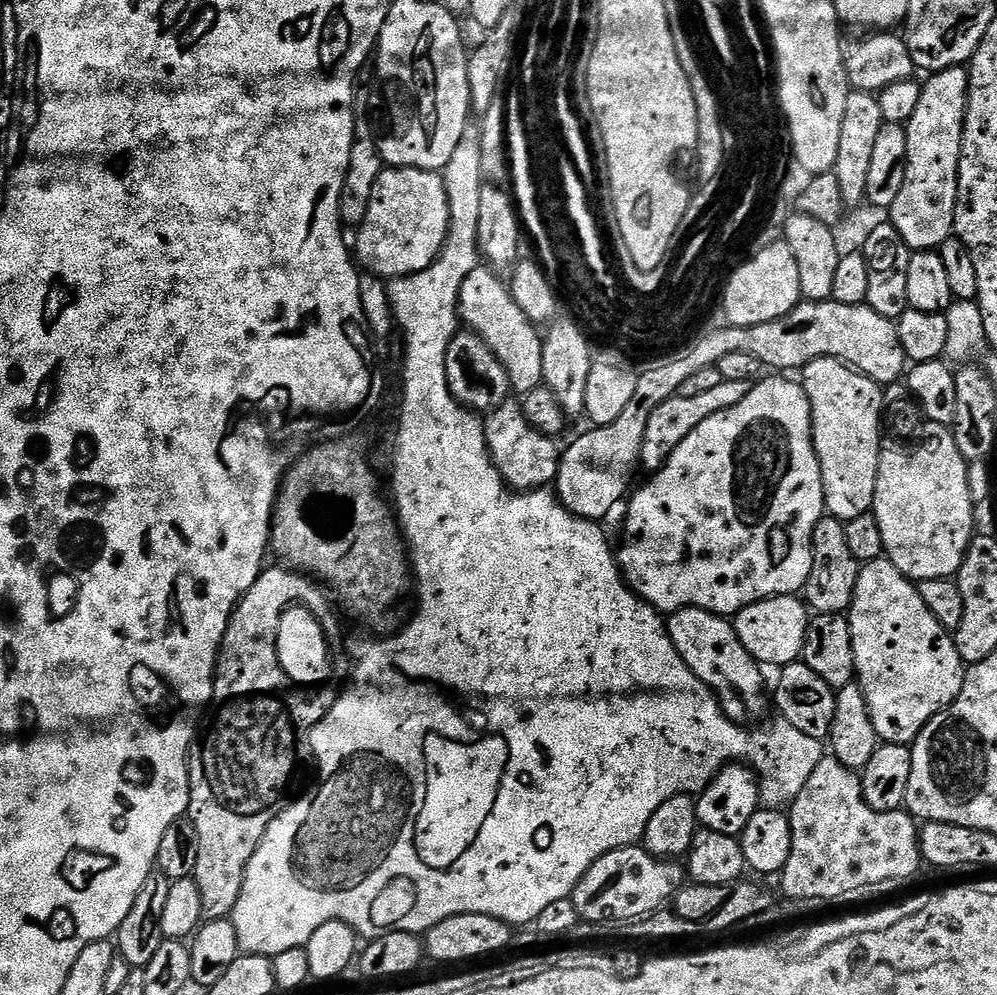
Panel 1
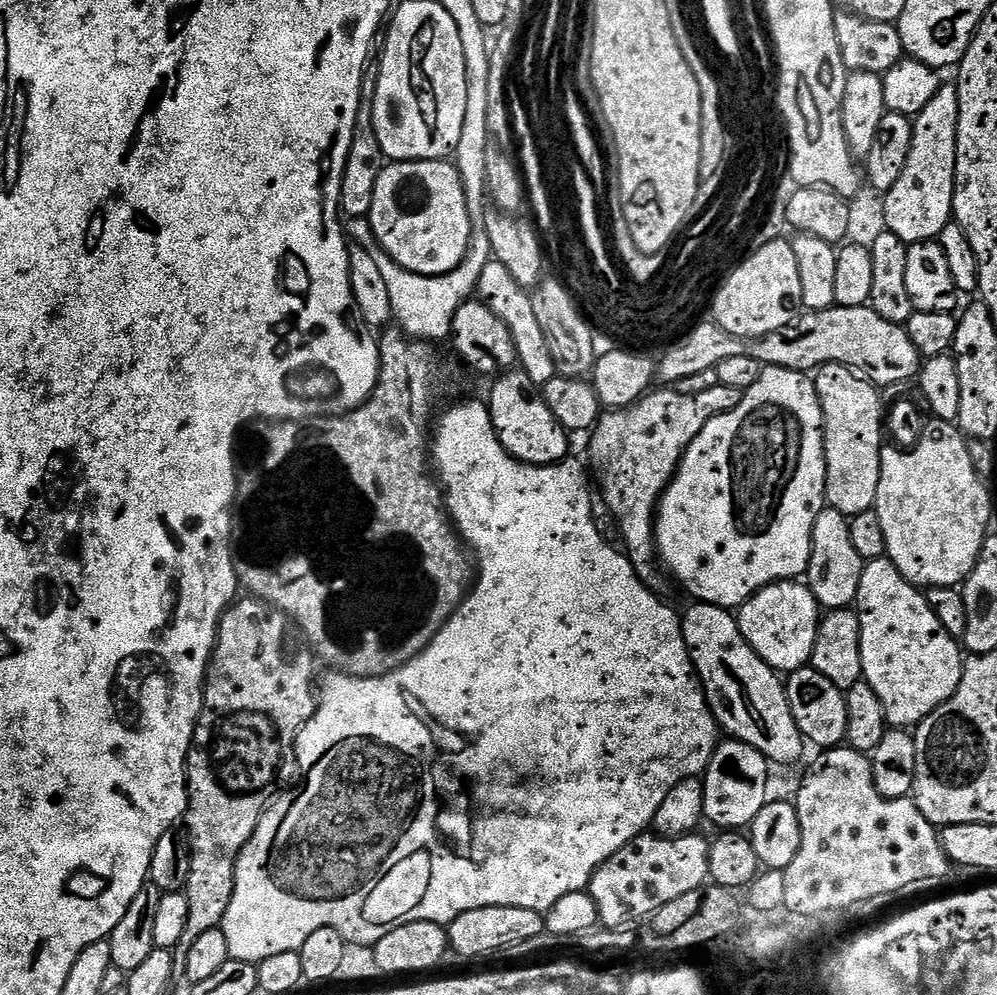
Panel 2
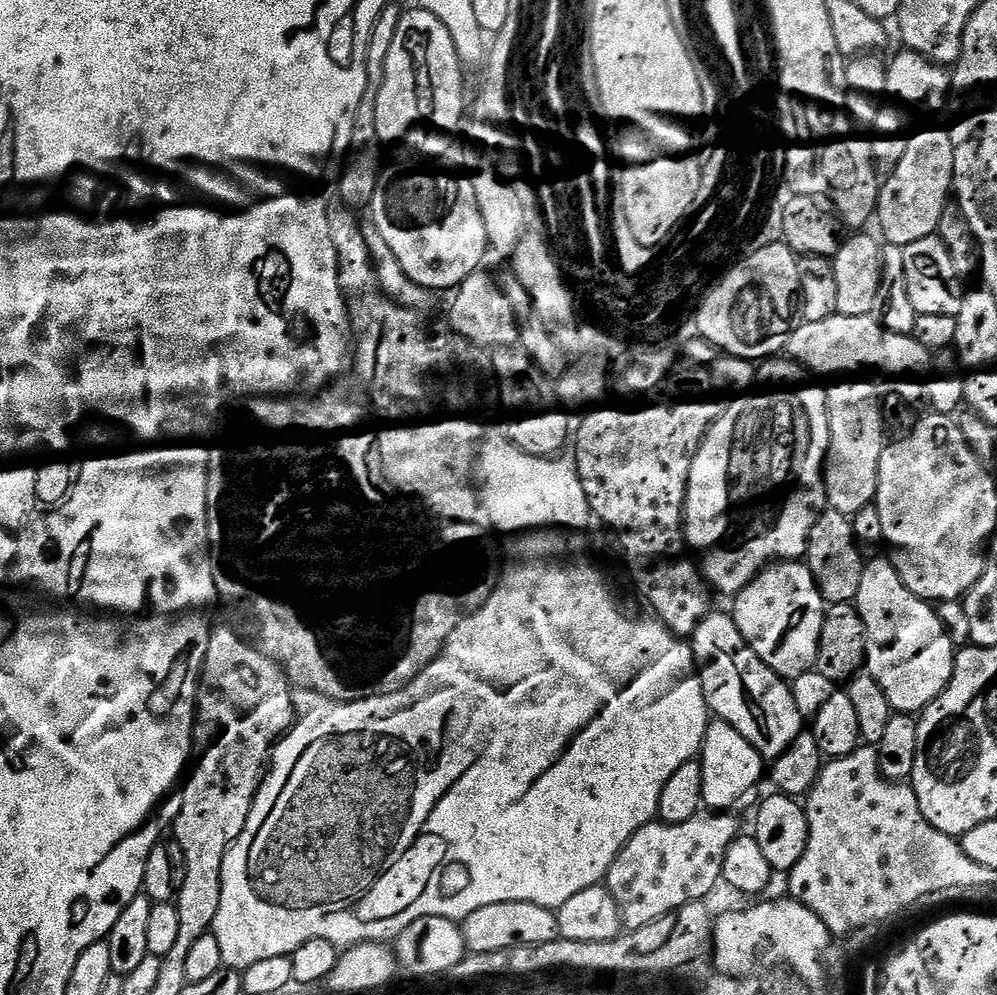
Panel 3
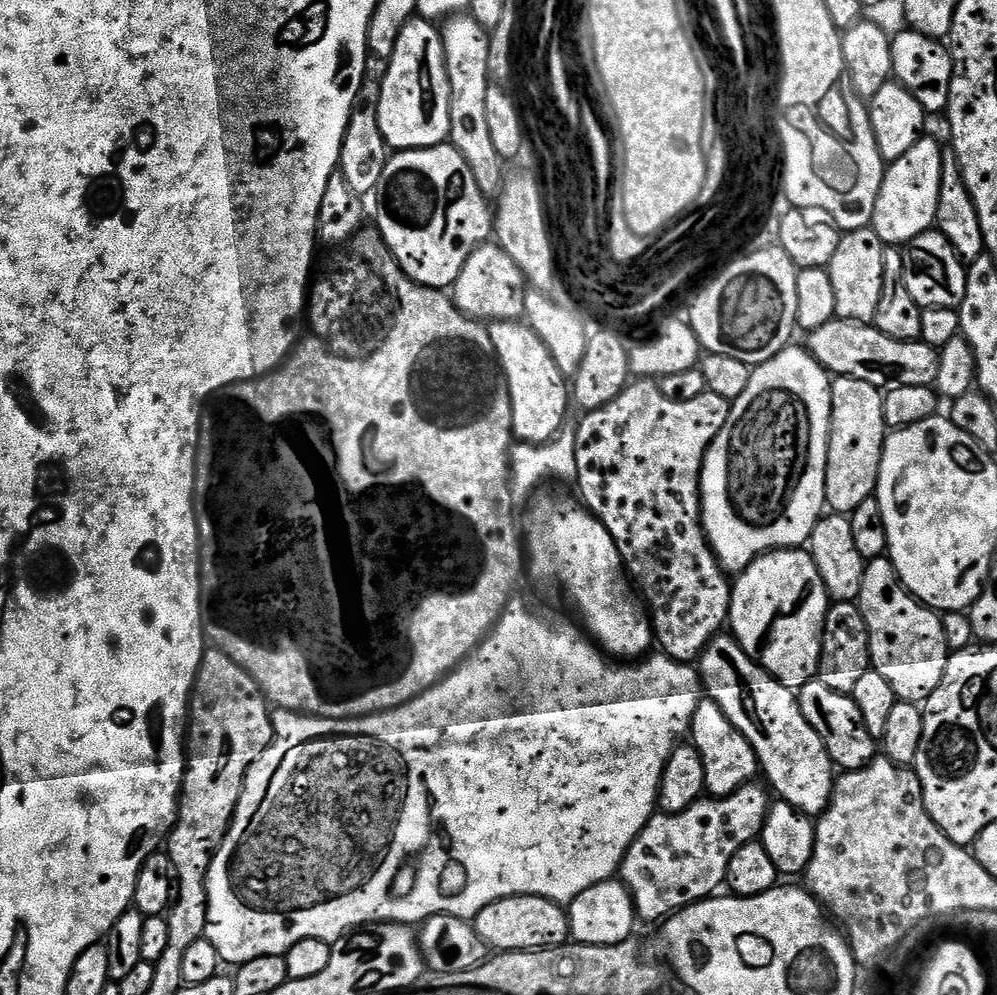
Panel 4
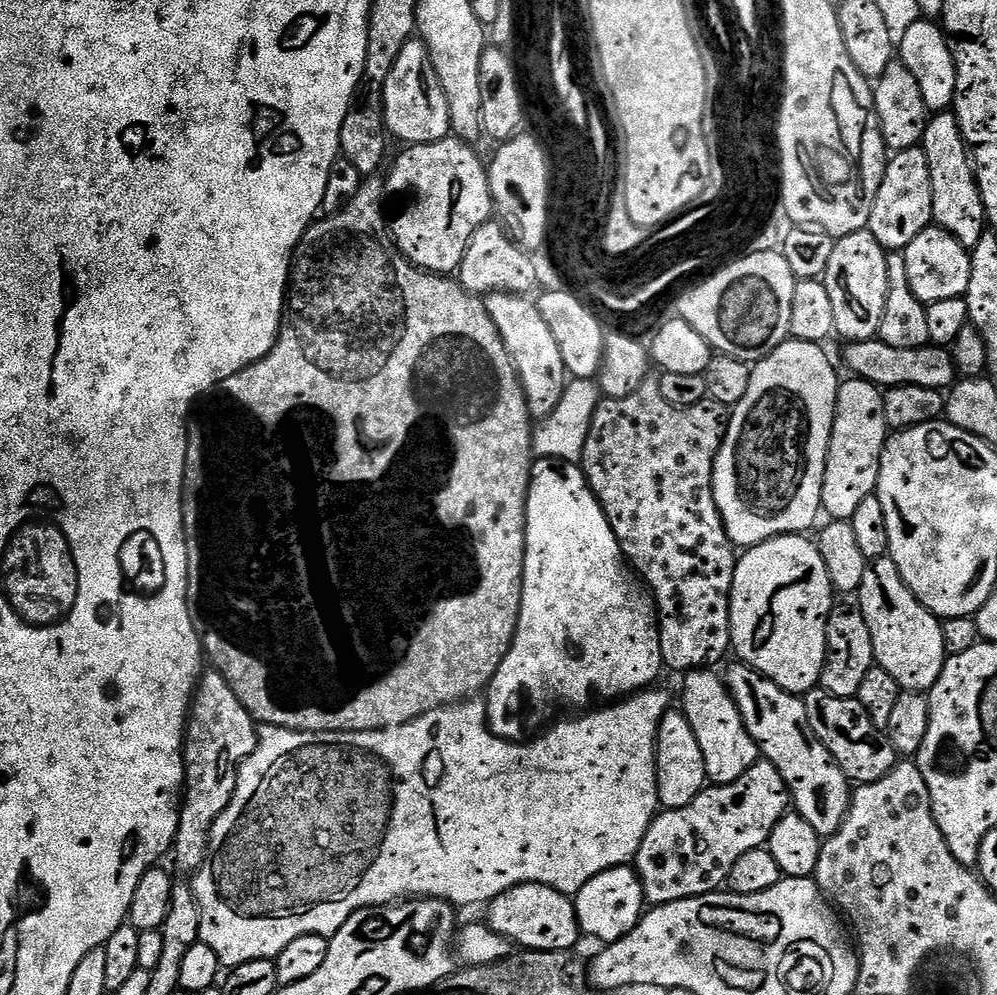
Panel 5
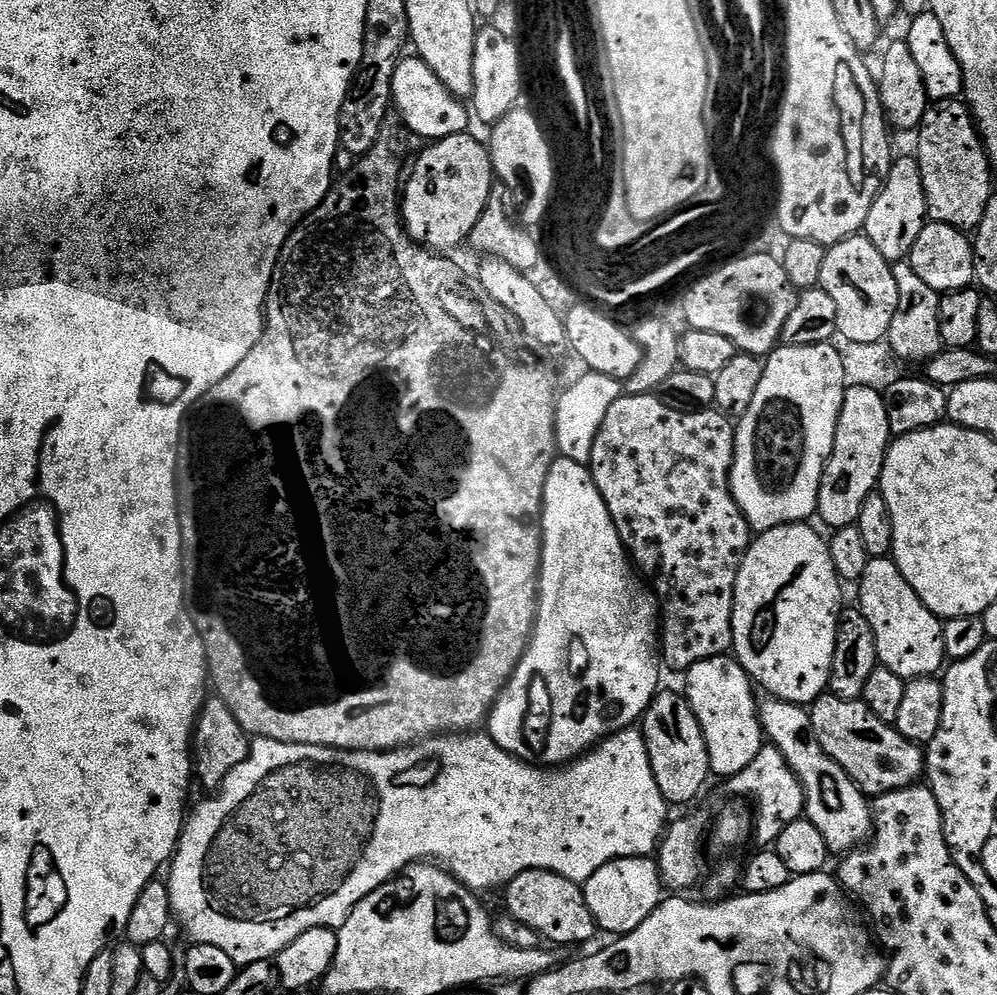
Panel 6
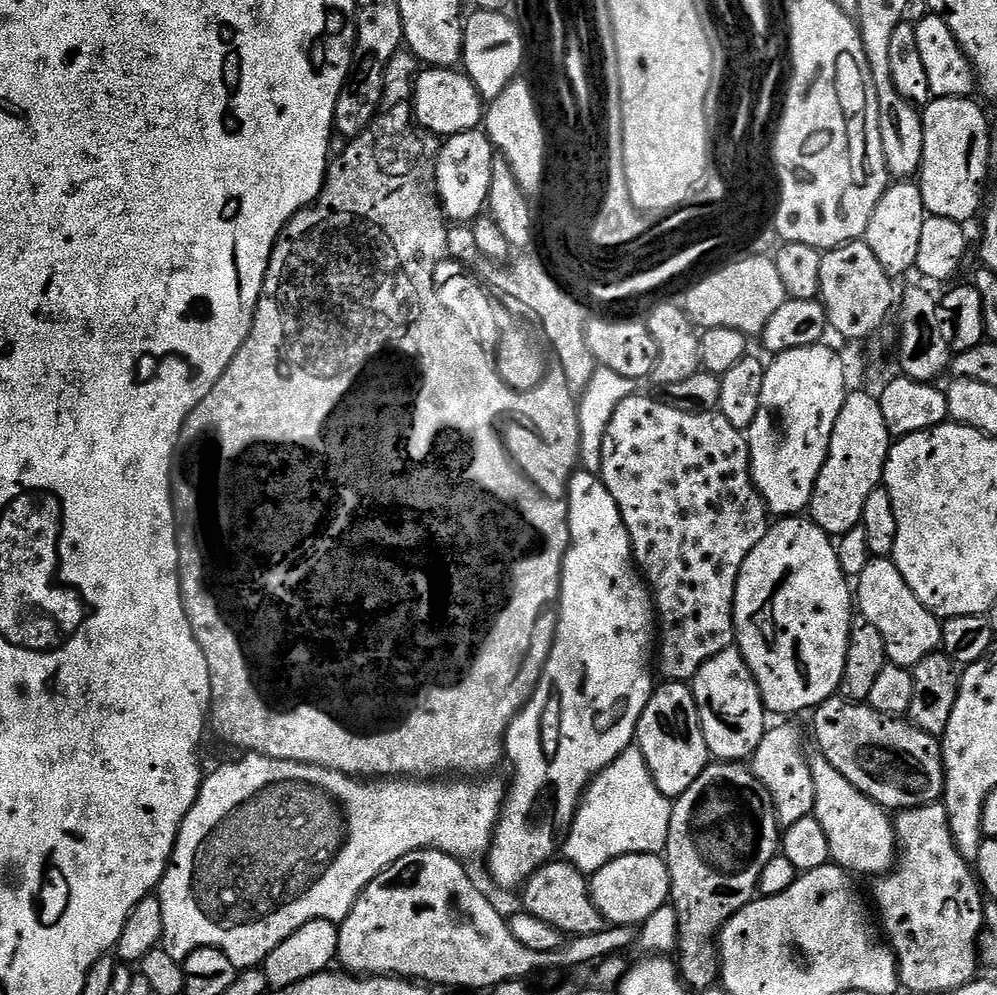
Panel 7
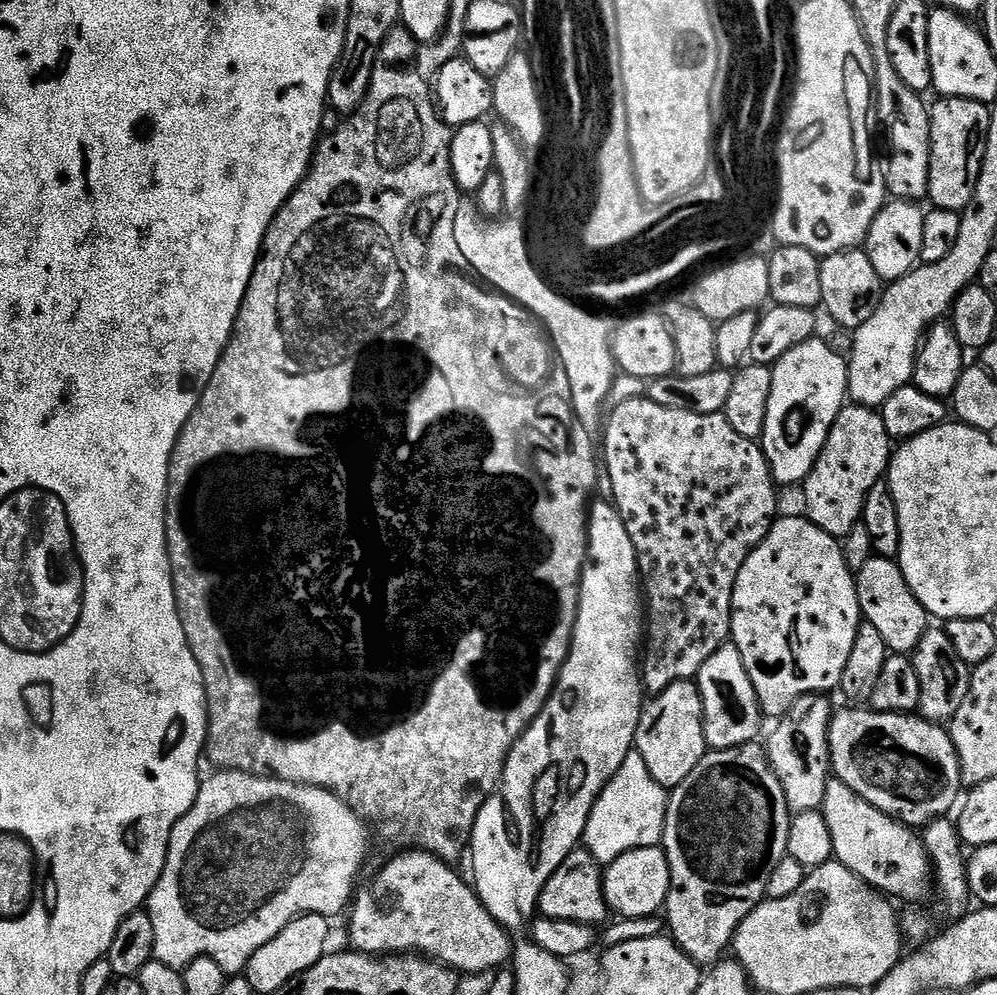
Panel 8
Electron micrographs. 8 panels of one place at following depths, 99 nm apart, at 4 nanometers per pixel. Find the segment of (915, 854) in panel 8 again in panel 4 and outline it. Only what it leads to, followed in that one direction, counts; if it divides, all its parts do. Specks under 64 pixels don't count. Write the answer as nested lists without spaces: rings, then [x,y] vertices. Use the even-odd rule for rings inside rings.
[[[721,634],[708,644],[698,661],[698,671],[703,691],[707,699],[720,707],[722,714],[730,718],[730,722],[750,742],[750,746],[760,759],[760,772],[767,787],[776,792],[781,801],[794,806],[809,818],[818,818],[828,808],[832,800],[832,788],[836,784],[837,773],[822,738],[818,738],[818,730],[806,722],[806,714],[802,714],[797,693],[791,688],[782,686],[770,673],[750,658],[746,650],[731,635]]]

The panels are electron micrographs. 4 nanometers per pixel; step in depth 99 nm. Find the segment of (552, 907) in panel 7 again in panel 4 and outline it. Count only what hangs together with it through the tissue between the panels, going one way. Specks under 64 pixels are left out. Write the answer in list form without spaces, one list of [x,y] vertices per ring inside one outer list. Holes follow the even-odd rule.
[[[511,896],[502,898],[490,906],[486,906],[477,914],[475,921],[476,933],[482,942],[486,942],[489,949],[496,952],[517,952],[531,948],[559,948],[570,940],[568,931],[568,914],[565,905],[555,904],[553,900],[538,898],[537,896]]]

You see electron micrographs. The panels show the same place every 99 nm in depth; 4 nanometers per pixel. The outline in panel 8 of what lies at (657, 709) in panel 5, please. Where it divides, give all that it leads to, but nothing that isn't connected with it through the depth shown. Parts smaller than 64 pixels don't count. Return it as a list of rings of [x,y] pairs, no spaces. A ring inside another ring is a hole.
[[[634,750],[594,802],[586,822],[583,847],[602,866],[613,864],[619,856],[630,850],[657,847],[664,838],[668,798],[669,793],[650,774],[646,758]],[[227,770],[213,771],[213,776],[203,781],[196,795],[192,809],[177,822],[170,834],[168,843],[168,861],[152,888],[146,901],[146,911],[150,914],[150,922],[154,922],[153,957],[161,960],[166,966],[183,970],[190,962],[200,956],[209,956],[222,966],[229,977],[241,975],[247,969],[250,958],[266,942],[278,938],[282,930],[298,916],[308,916],[310,913],[335,918],[340,911],[349,907],[353,899],[352,887],[356,884],[356,875],[360,872],[360,863],[368,856],[368,828],[363,824],[361,813],[347,799],[341,798],[335,792],[326,788],[316,788],[312,784],[295,784],[275,776],[255,776],[253,772],[229,772]]]

